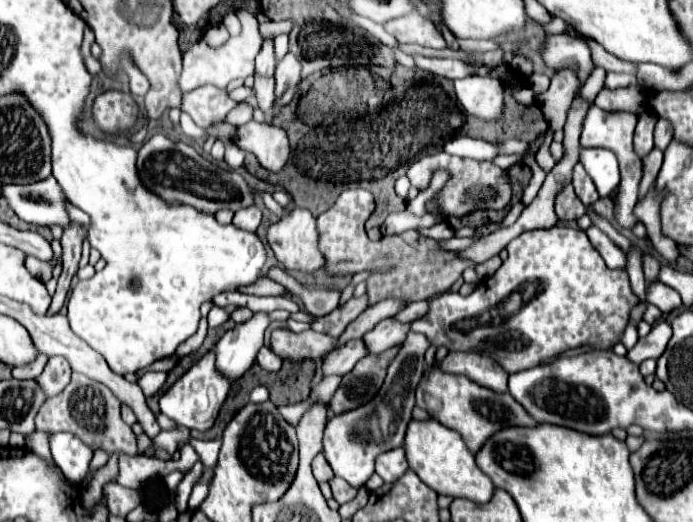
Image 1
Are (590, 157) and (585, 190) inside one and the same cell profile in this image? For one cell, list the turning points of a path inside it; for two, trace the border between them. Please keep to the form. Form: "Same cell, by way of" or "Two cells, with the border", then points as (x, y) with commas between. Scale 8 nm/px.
Two cells, with the border (579, 161), (584, 165), (584, 168), (586, 169), (588, 176), (590, 176), (590, 178), (592, 178), (592, 180), (594, 181), (598, 194), (601, 197)

